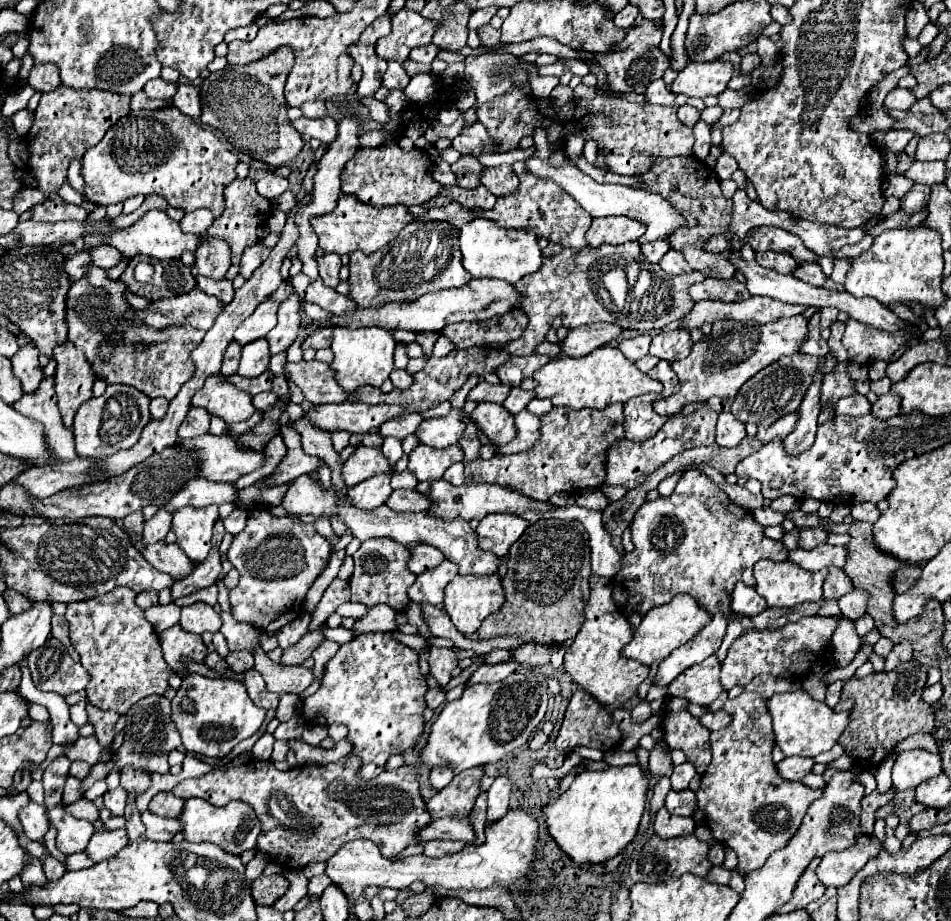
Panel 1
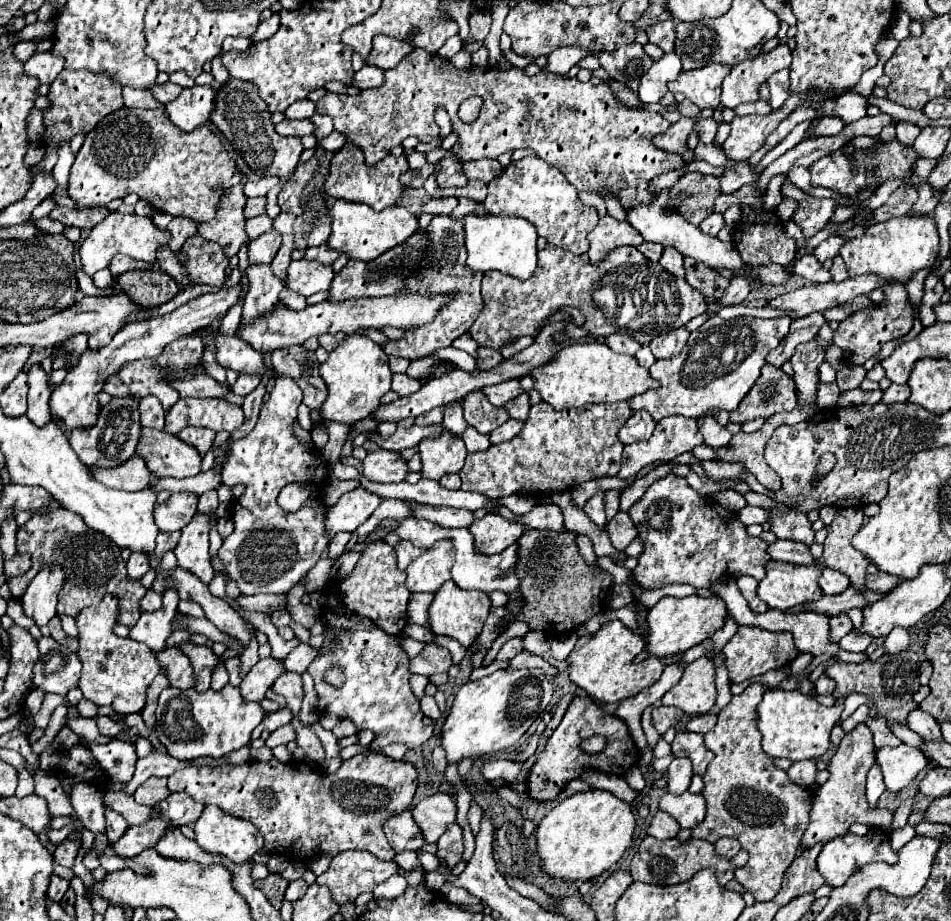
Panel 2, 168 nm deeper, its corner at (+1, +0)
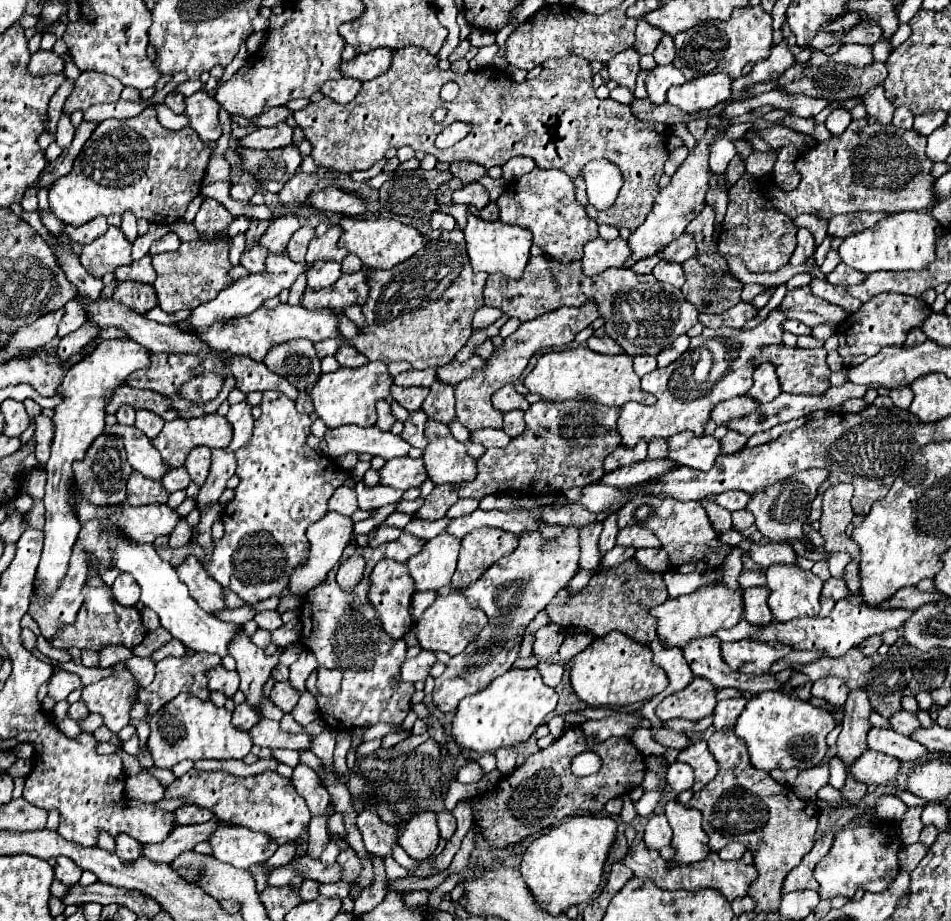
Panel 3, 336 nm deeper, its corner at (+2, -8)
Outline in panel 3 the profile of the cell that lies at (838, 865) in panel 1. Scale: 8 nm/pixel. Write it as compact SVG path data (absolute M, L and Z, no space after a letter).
M866 824L846 826L840 834L834 836L830 852L822 858L822 862L814 870L814 876L820 884L818 890L820 898L834 898L834 896L852 898L858 888L866 892L886 890L900 872L896 860L896 852L900 846L902 842L898 840L892 824L886 824L886 832L878 826L870 828Z

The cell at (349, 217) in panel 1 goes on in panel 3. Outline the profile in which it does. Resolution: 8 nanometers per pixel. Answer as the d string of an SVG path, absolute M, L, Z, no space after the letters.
M342 216L340 222L338 222L338 226L344 230L342 236L340 236L340 240L338 240L338 244L344 246L350 254L356 254L366 268L390 270L392 266L396 266L396 264L408 260L410 256L414 256L426 244L424 236L416 228L406 226L400 220L392 220L392 218L362 220L362 218Z

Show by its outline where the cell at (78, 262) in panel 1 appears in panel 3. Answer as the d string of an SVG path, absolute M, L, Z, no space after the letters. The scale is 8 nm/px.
M110 226L106 234L98 236L94 242L82 248L80 264L92 276L102 278L122 264L132 264L132 244L126 240L126 236L122 236L120 228Z

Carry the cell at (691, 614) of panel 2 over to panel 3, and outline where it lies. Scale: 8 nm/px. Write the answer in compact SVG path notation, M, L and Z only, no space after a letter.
M716 586L716 588L702 588L688 596L668 598L664 604L654 606L654 618L656 618L656 632L664 644L664 648L678 646L684 648L690 640L702 638L702 636L714 636L716 630L732 628L738 624L742 614L742 594L738 590L730 590L728 586Z

